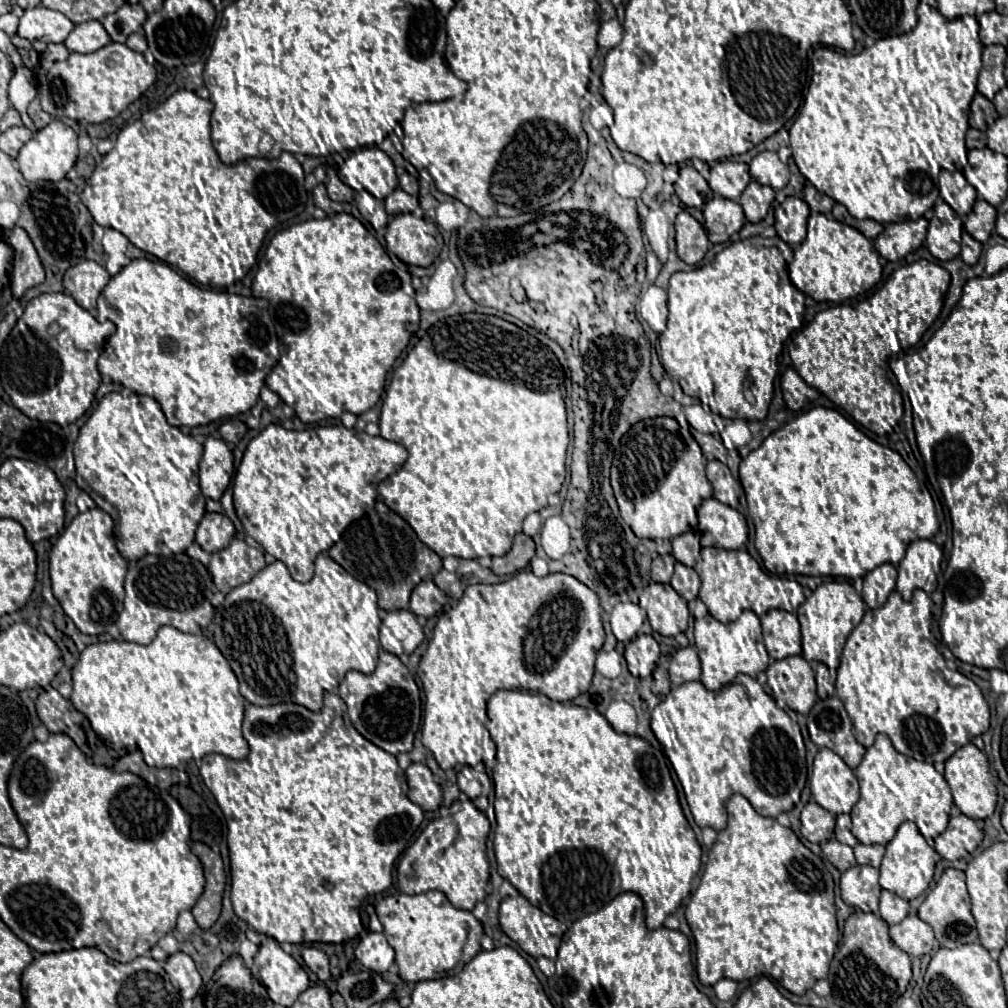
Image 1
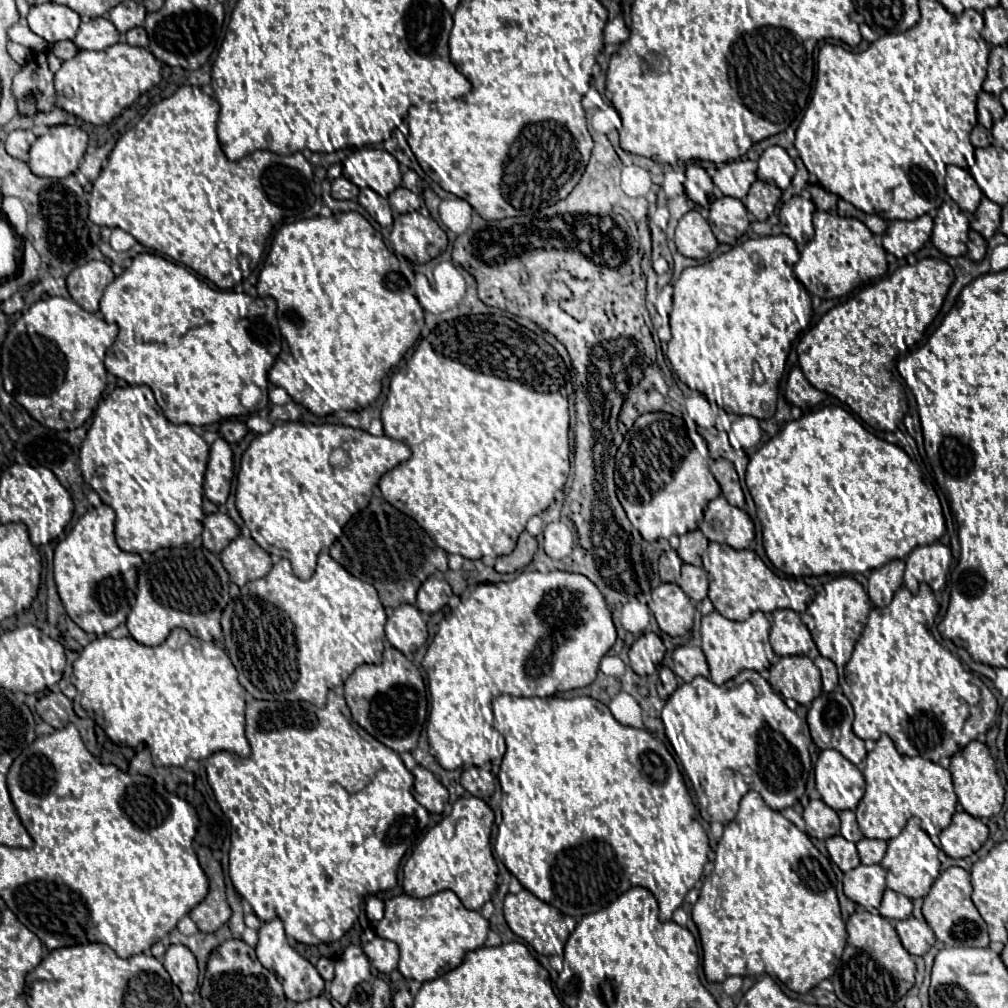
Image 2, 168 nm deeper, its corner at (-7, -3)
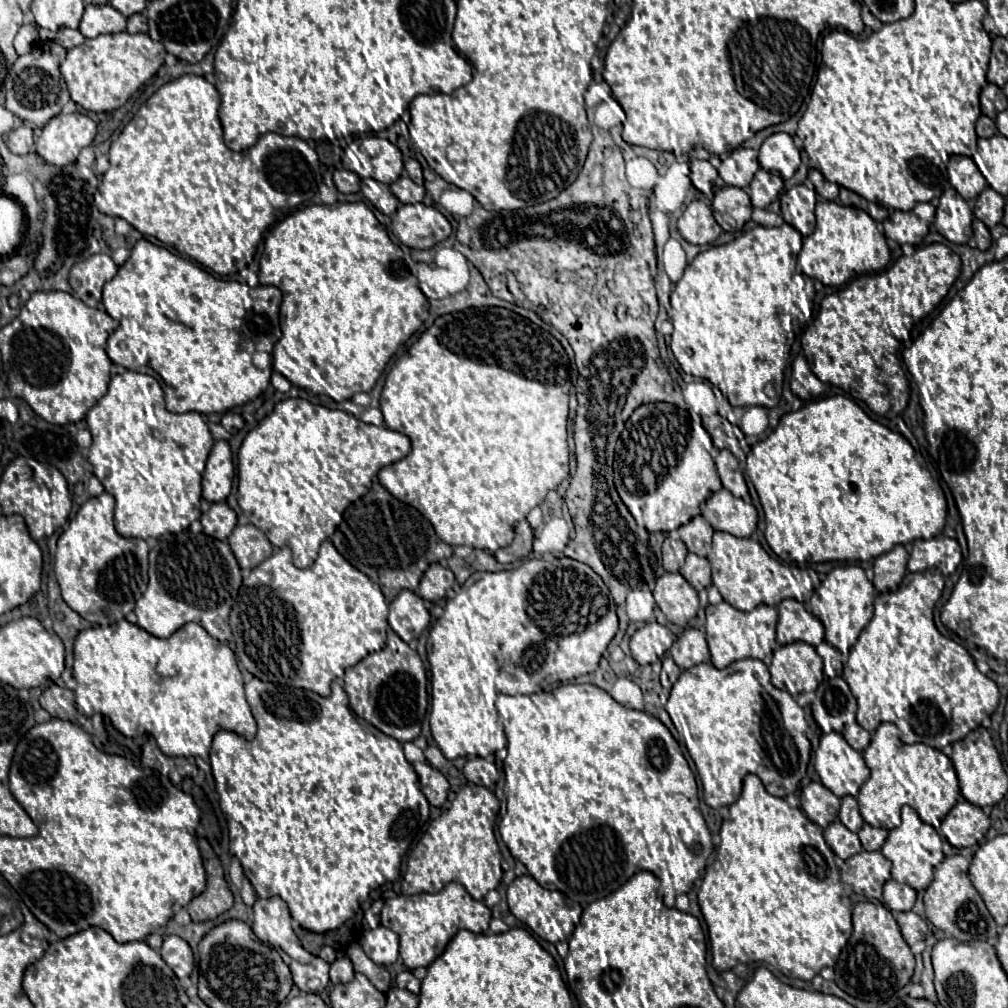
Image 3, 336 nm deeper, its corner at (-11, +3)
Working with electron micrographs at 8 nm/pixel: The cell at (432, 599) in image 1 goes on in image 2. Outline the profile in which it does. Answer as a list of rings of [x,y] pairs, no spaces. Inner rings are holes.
[[[430,576],[418,590],[418,598],[416,598],[416,608],[424,614],[434,614],[438,612],[442,606],[448,604],[448,598],[452,596],[450,584],[442,578],[434,578]]]

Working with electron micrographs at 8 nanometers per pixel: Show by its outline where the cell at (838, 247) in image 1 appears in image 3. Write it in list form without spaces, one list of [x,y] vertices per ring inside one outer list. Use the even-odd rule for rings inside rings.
[[[836,202],[816,204],[816,230],[804,238],[798,254],[800,270],[820,280],[824,286],[842,286],[850,278],[866,272],[880,272],[890,262],[890,248],[878,224],[858,208],[840,206]]]

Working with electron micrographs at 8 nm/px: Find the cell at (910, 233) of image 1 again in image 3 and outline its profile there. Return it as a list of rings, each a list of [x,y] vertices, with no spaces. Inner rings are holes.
[[[918,204],[908,212],[892,210],[890,216],[882,222],[886,238],[898,244],[920,244],[922,238],[928,234],[928,228],[934,220],[936,208],[932,204]]]

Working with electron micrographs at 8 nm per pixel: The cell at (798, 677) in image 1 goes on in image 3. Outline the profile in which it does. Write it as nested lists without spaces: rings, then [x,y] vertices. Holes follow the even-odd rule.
[[[806,642],[786,644],[778,652],[774,652],[770,674],[772,674],[772,684],[780,690],[788,690],[792,696],[800,692],[814,692],[822,682],[822,658],[816,654],[816,648]]]

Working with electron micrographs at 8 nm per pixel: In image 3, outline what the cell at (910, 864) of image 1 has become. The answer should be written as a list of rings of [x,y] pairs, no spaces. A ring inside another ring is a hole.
[[[910,806],[902,808],[902,824],[890,830],[890,836],[886,838],[882,846],[882,854],[892,862],[892,878],[902,884],[912,886],[914,890],[928,888],[934,878],[934,868],[944,860],[942,840],[938,832],[930,824],[922,822],[916,810]]]

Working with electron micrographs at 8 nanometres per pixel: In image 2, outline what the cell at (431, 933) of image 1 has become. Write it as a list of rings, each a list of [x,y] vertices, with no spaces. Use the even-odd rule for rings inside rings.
[[[442,890],[428,898],[400,894],[386,900],[384,918],[376,924],[376,934],[400,948],[398,970],[404,978],[428,982],[460,966],[466,952],[484,946],[488,920],[478,910],[468,910],[452,890]]]

